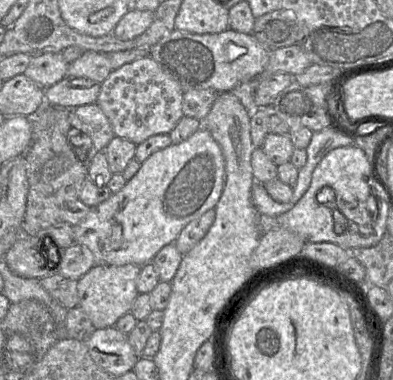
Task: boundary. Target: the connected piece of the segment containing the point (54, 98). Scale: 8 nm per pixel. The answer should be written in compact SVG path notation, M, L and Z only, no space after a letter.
M64 77L56 84L45 88L45 105L74 109L97 101L100 84L94 84L91 87L74 87L72 80Z

